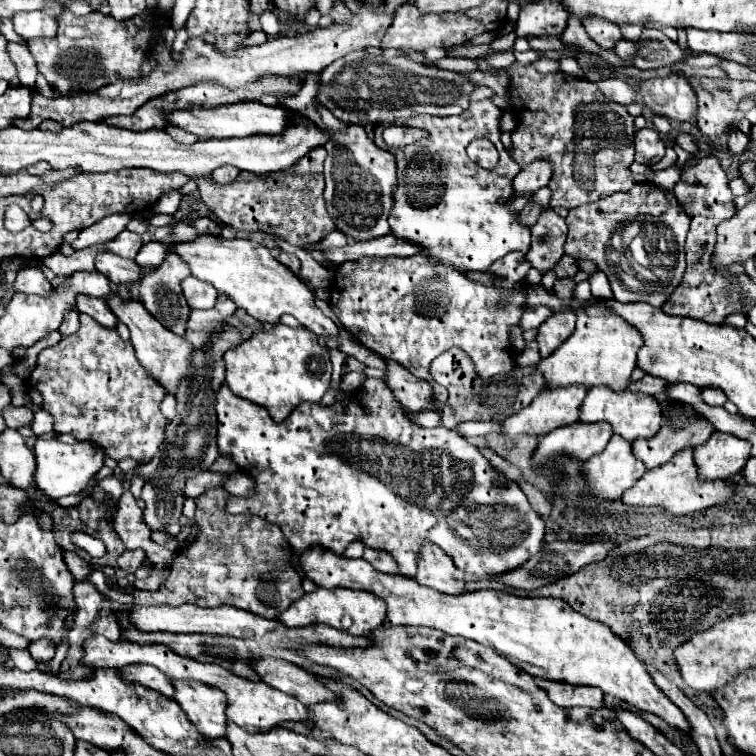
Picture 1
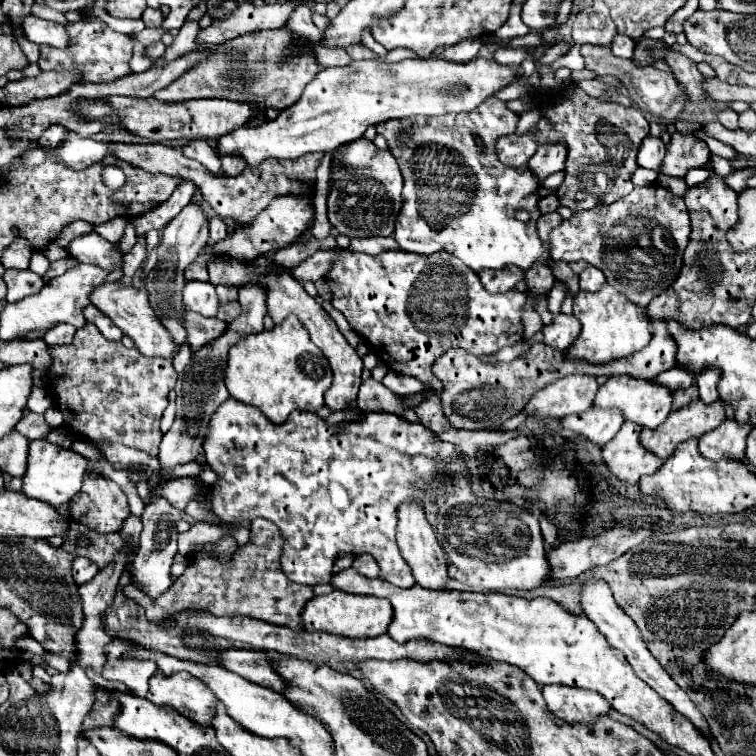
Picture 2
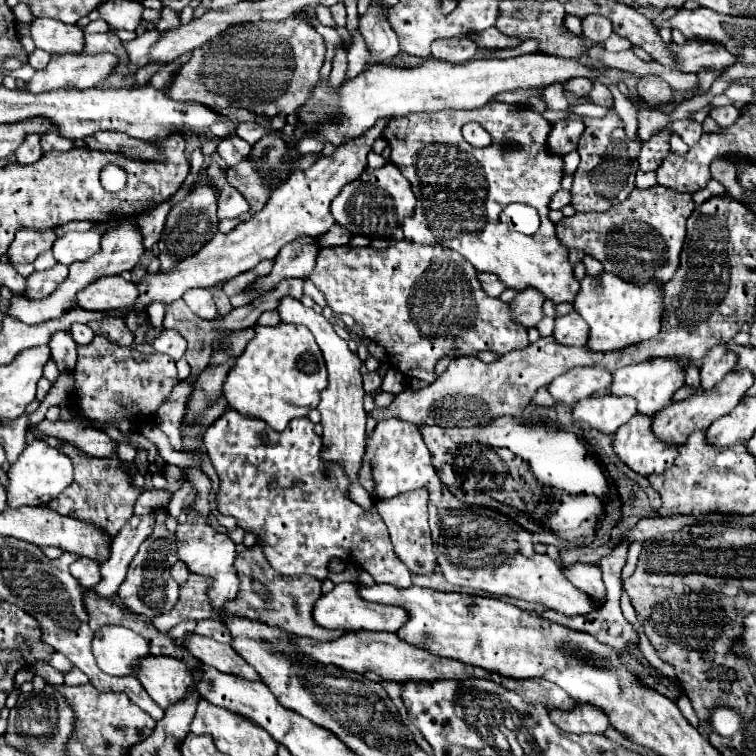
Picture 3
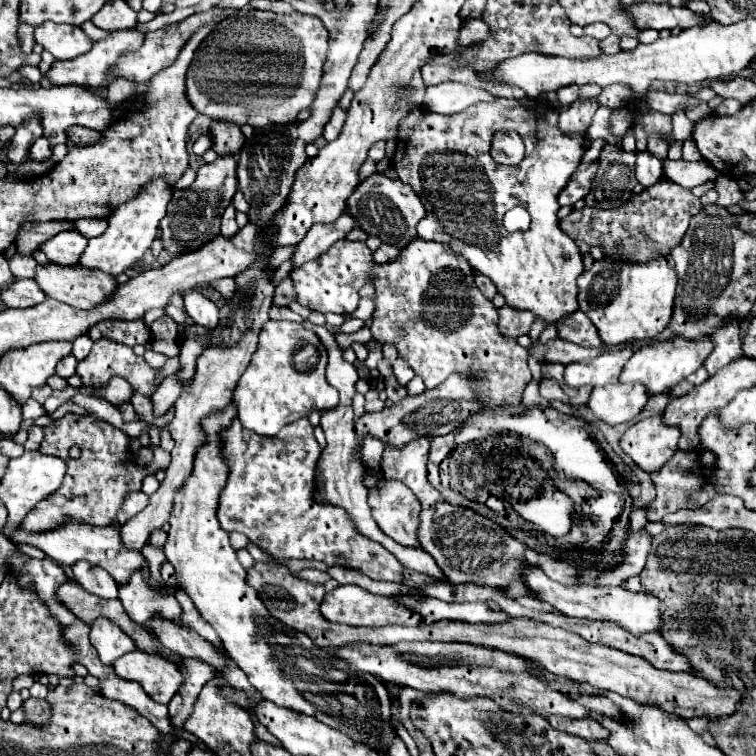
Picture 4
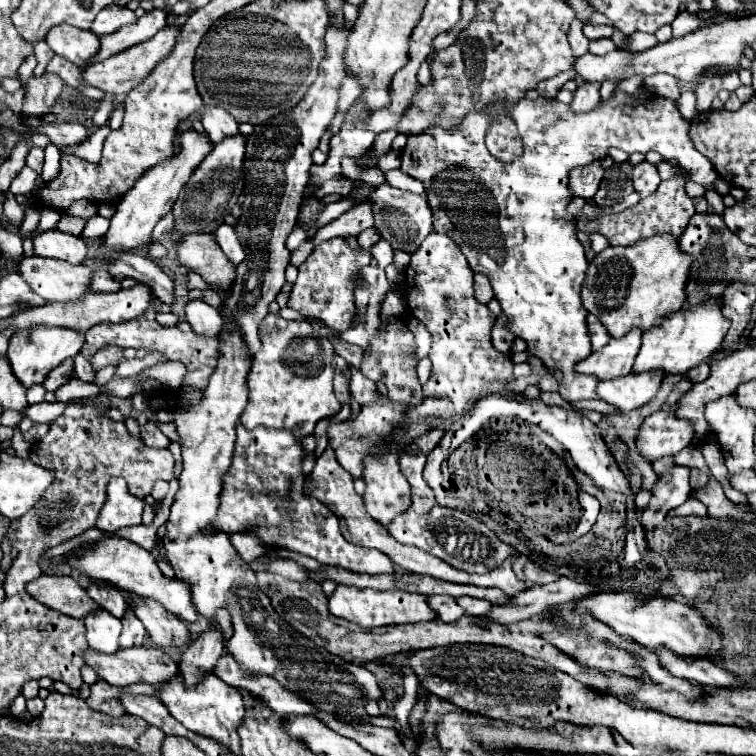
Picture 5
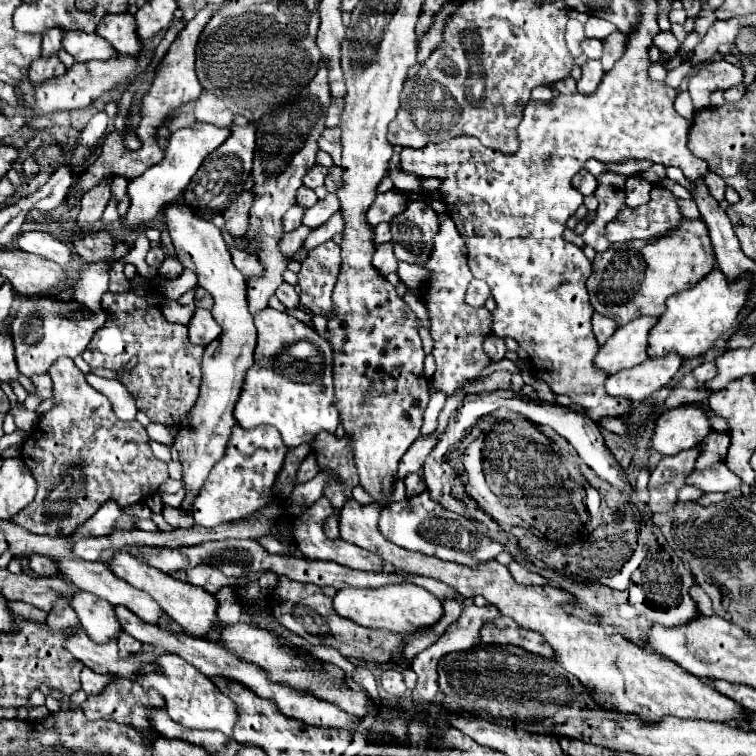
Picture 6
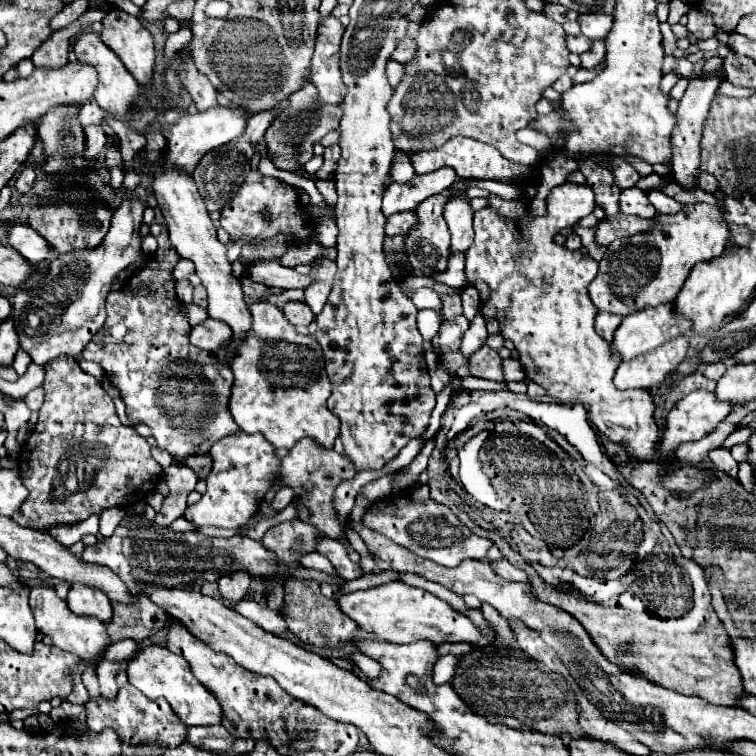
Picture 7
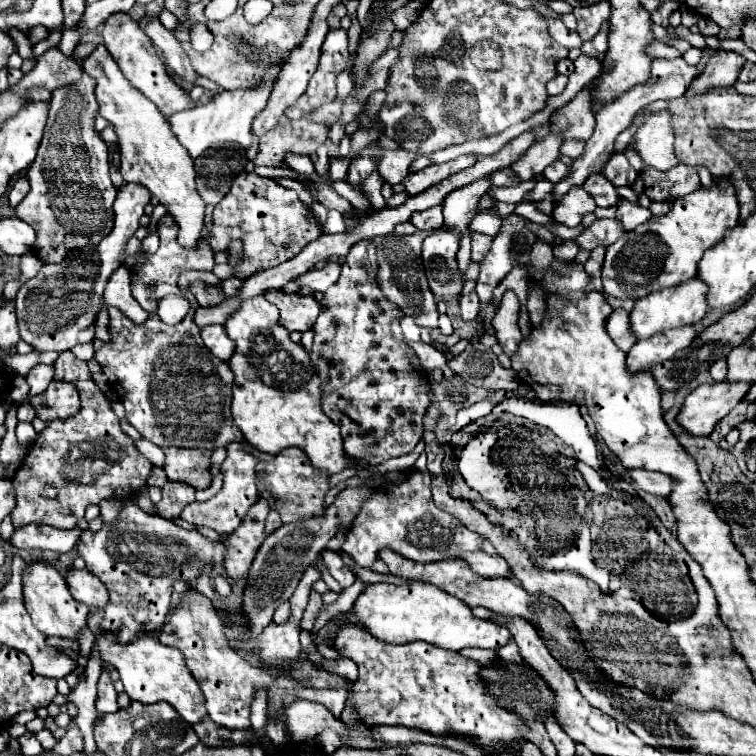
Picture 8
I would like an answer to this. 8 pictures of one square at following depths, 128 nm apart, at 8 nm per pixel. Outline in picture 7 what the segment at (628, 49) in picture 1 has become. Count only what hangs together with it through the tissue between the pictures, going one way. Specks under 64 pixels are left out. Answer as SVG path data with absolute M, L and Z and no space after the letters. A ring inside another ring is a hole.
M584 34L566 36L566 42L568 42L568 50L576 52L576 54L584 54L592 46L592 42L588 38L584 38Z

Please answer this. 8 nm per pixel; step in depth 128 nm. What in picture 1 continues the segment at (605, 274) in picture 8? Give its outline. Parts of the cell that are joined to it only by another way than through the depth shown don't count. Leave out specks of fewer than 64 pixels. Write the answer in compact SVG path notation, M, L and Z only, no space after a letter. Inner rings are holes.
M598 300L584 306L584 310L578 310L574 334L554 354L538 362L538 370L544 374L548 388L570 384L586 384L590 388L606 384L614 390L624 390L636 368L636 354L642 344L644 340L640 338L640 332L622 318L616 318L616 314L604 306L604 300Z

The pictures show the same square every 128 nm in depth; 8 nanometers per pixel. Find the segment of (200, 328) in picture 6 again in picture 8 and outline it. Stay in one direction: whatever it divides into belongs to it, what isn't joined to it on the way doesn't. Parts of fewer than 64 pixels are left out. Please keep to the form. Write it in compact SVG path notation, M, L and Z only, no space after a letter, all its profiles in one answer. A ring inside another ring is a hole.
M206 326L202 328L202 340L206 344L206 348L220 358L222 362L228 362L236 350L236 344L228 338L228 334L224 332L224 326Z

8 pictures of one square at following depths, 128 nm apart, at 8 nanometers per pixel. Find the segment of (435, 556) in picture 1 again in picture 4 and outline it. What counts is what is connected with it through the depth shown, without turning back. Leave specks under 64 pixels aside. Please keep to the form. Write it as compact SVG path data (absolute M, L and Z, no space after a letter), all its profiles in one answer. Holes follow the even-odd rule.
M380 478L374 488L368 490L368 504L372 508L372 518L380 526L380 530L390 536L392 540L400 542L402 546L418 546L416 540L416 530L418 530L418 514L420 514L420 502L414 496L414 492L404 486L404 482L396 480L386 480Z

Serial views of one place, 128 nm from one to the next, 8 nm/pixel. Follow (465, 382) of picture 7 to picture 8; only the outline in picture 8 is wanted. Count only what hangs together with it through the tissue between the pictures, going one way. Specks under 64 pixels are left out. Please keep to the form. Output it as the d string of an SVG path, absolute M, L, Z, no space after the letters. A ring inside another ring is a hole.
M254 296L244 300L240 308L228 316L224 330L236 342L236 354L230 358L230 368L234 372L232 386L232 418L242 430L248 444L266 454L276 454L282 448L302 448L310 464L334 476L346 468L372 470L372 472L394 472L400 468L410 468L420 452L424 452L424 442L420 442L410 454L382 462L380 466L368 466L368 462L350 460L342 448L340 426L336 426L320 408L320 378L316 368L310 364L308 352L294 344L288 330L278 324L280 312L264 296ZM242 354L242 358L240 358ZM246 372L254 374L254 380L246 380Z

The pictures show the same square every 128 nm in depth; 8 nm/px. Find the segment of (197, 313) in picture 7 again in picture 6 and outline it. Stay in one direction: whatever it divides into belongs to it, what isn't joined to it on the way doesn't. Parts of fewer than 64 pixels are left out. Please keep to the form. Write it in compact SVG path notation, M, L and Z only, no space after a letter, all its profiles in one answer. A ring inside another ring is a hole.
M168 300L168 302L162 306L162 312L164 312L164 318L166 318L168 322L188 325L194 312L196 312L196 306L194 306L194 304L182 306L182 304L178 304L176 300Z

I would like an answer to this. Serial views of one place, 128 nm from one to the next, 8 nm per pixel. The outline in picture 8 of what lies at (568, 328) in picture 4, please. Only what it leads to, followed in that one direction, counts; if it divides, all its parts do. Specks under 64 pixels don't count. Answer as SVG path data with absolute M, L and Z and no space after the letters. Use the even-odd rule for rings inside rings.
M622 308L614 310L614 312L610 314L610 318L608 318L606 328L608 328L608 334L610 334L610 338L614 340L614 344L616 344L622 352L628 352L630 346L634 344L634 342L632 342L632 328L628 326L628 312L622 310Z

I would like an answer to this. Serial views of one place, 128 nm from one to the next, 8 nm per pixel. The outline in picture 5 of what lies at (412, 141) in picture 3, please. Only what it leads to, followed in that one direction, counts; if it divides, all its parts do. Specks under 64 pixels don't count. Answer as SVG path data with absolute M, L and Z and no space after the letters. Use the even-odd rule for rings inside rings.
M638 88L634 94L616 90L606 102L600 102L596 110L588 114L572 114L570 106L556 98L524 98L518 102L518 106L512 108L512 118L523 143L523 154L516 158L516 162L506 164L496 160L484 144L490 118L486 114L468 114L464 122L454 130L432 126L418 136L408 136L406 148L400 152L400 170L424 182L428 202L434 212L434 230L454 238L458 248L468 258L470 268L488 276L494 288L494 298L500 302L502 312L508 320L508 330L512 330L514 336L526 340L528 352L538 356L546 368L560 370L564 374L560 382L562 398L568 402L596 400L598 378L574 372L576 362L588 358L592 348L586 326L588 312L580 300L580 288L588 260L584 256L582 244L576 238L574 216L566 210L574 198L568 188L570 170L606 158L610 148L618 148L626 154L646 154L654 150L664 160L678 162L678 166L690 176L692 182L708 188L714 186L718 174L712 168L712 162L692 146L688 136L690 122L680 116L674 100L662 98L646 88Z

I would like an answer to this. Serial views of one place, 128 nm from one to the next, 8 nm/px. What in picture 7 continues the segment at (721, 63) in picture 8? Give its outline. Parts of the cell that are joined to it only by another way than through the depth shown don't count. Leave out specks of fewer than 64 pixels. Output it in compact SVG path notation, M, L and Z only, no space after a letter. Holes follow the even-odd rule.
M712 72L704 74L700 78L692 78L676 112L676 126L672 130L672 176L680 186L694 188L694 176L700 166L700 134L702 134L702 122L708 116L710 102L716 96L716 90L720 88L724 80L724 72Z

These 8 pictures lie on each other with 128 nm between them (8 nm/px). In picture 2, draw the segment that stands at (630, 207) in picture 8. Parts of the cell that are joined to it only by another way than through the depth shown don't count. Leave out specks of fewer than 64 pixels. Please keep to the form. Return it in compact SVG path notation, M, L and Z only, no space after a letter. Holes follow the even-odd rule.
M646 136L638 150L638 164L648 170L660 170L660 162L664 160L664 154L666 154L666 146L662 138Z

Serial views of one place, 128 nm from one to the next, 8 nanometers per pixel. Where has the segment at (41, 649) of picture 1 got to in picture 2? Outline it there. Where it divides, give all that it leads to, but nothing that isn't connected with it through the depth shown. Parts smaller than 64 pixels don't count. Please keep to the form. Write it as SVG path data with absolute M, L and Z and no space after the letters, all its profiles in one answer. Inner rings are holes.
M46 654L44 656L44 660L52 666L52 668L56 668L58 672L70 672L70 662L64 658L64 656L56 656L56 654Z

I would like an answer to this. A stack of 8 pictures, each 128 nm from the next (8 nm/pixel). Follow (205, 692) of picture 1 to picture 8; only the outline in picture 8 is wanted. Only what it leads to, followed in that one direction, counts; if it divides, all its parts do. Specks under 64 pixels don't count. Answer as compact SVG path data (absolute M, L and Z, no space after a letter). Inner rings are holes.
M36 560L24 570L22 584L24 584L24 604L36 628L44 632L46 636L66 636L66 638L76 640L80 630L86 628L88 606L72 598L60 572L48 560Z

